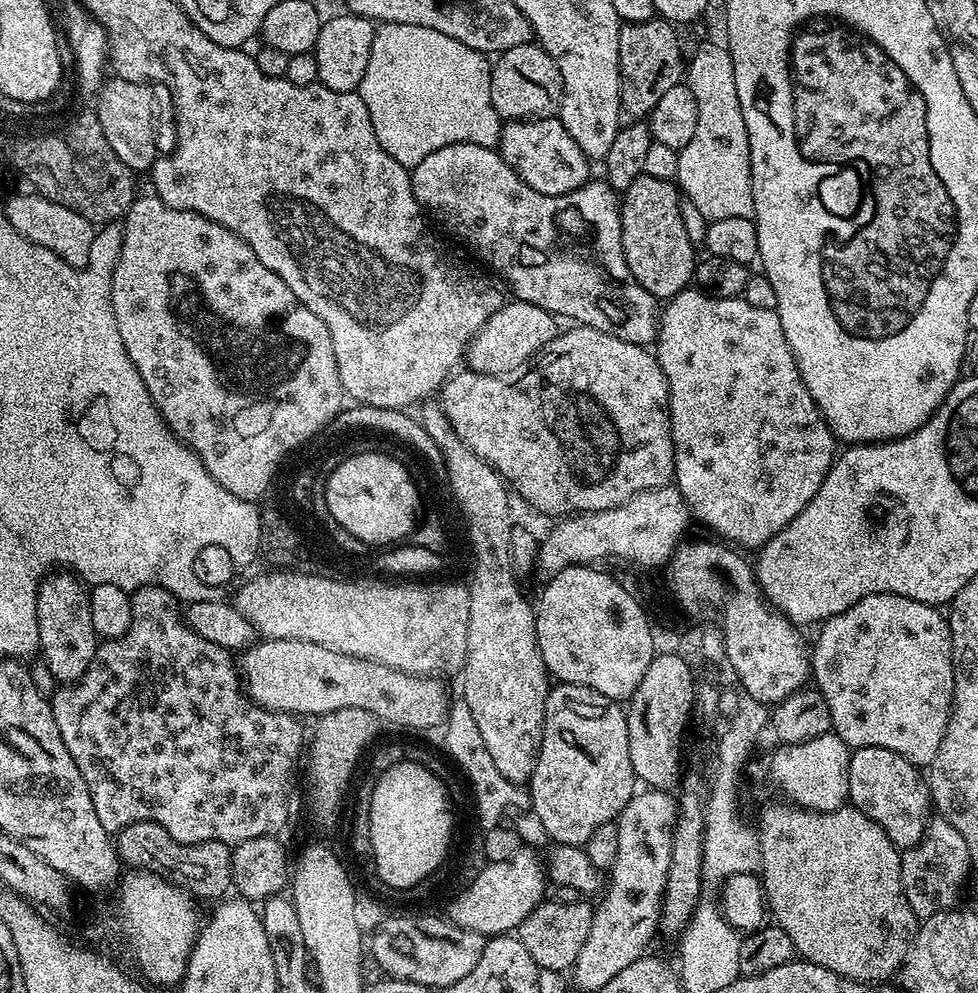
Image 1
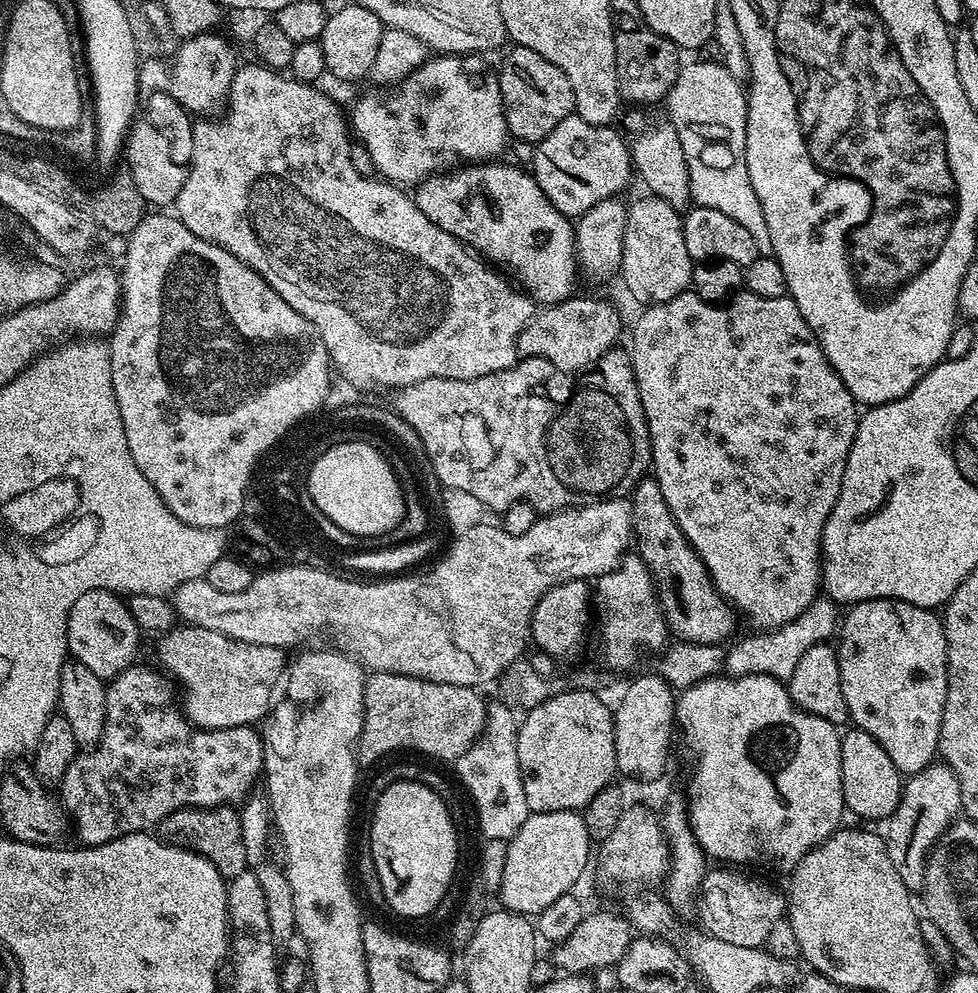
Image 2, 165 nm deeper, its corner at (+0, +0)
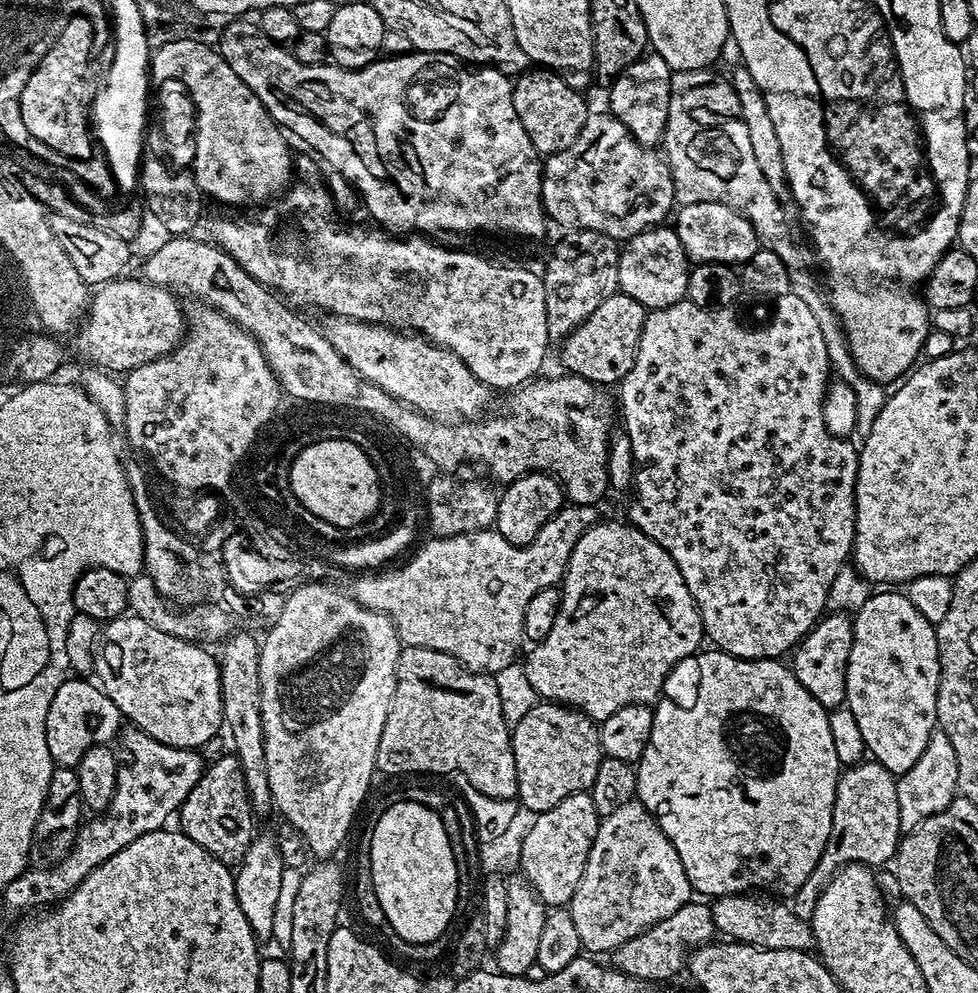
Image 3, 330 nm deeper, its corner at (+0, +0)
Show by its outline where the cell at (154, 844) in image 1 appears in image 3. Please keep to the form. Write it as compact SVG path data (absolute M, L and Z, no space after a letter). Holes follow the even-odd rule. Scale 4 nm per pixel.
M235 754L220 756L205 767L203 776L190 790L178 813L179 831L186 833L202 850L229 866L239 865L241 858L252 844L254 829L251 800L247 794L246 778Z

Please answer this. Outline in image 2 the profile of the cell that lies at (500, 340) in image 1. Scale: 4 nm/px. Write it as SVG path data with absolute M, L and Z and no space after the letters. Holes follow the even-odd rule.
M573 295L561 304L537 311L516 340L521 357L537 356L553 364L559 372L580 374L597 365L608 351L615 349L620 336L620 316L604 300Z

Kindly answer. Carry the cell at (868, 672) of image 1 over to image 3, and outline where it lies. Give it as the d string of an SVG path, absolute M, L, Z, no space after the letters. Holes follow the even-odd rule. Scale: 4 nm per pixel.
M873 591L866 606L855 612L852 621L852 645L846 670L846 707L850 714L854 714L862 730L867 755L897 778L906 774L906 770L910 770L910 766L922 758L926 742L930 742L933 732L937 731L939 685L940 651L936 625L918 612L903 591Z

